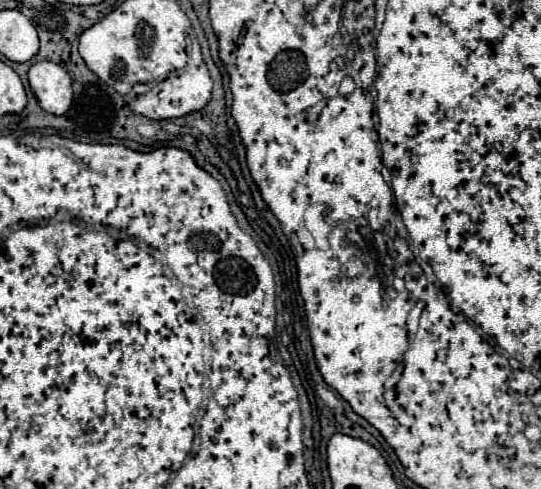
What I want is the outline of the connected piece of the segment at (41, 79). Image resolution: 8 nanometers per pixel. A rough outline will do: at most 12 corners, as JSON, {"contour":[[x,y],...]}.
{"contour":[[51,61],[29,69],[41,109],[65,115],[73,103],[69,73]]}

